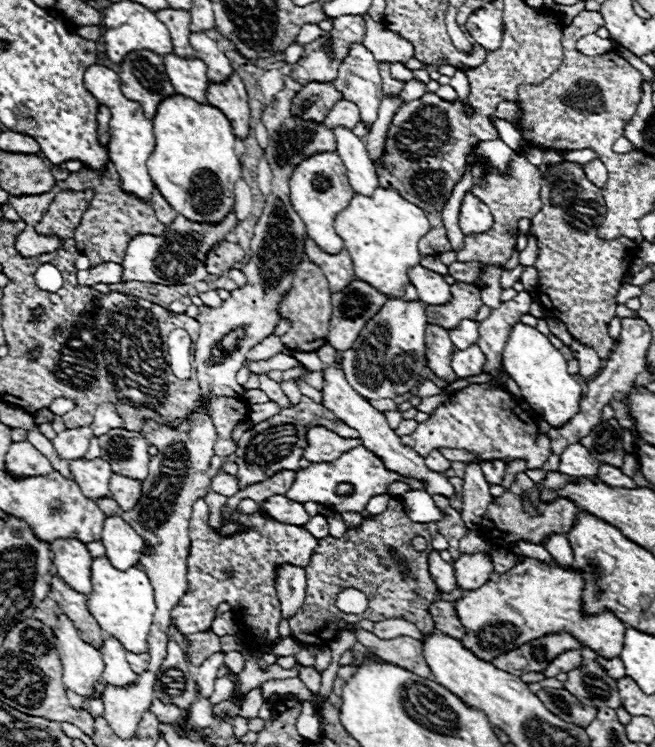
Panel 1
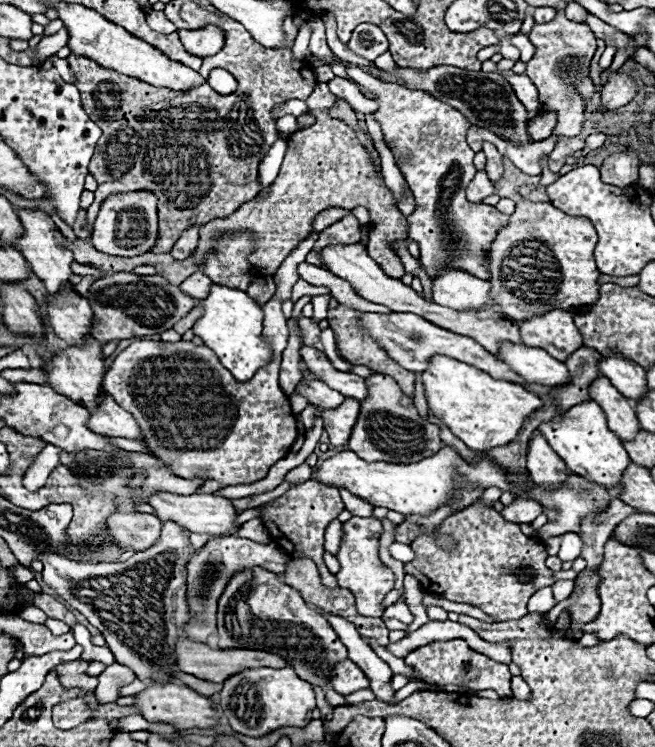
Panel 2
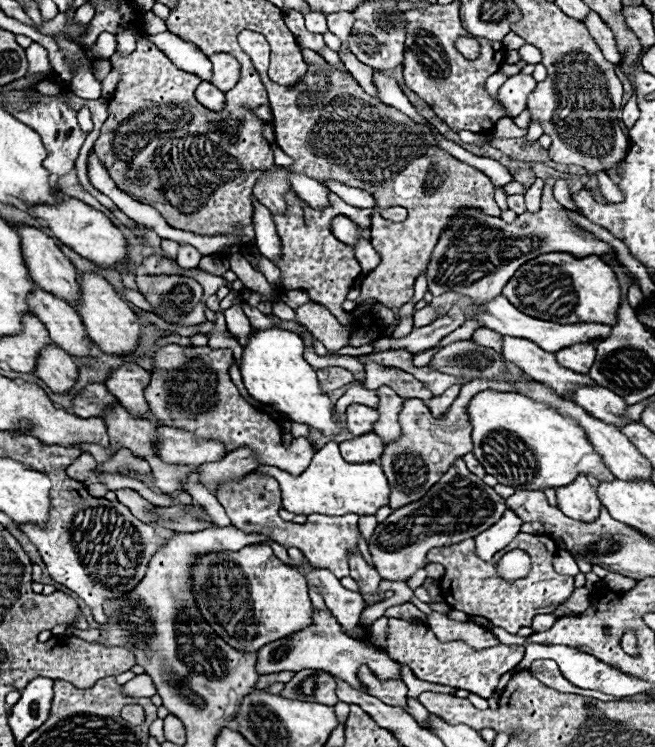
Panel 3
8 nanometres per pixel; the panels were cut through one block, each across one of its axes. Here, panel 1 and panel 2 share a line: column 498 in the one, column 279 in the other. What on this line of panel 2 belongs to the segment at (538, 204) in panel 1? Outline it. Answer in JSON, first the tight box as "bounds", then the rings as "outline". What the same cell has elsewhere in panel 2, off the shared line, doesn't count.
{"bounds":[140,82,408,284],"outline":[[[318,82],[310,98],[306,100],[308,112],[314,114],[314,124],[296,130],[288,138],[288,150],[284,156],[284,164],[280,168],[278,178],[270,186],[270,192],[260,198],[246,202],[238,212],[230,214],[230,218],[216,218],[200,228],[200,242],[192,256],[186,260],[176,260],[170,254],[144,254],[140,256],[140,264],[152,264],[158,268],[160,276],[168,278],[172,284],[182,284],[188,276],[200,270],[200,262],[204,262],[204,254],[216,246],[216,238],[220,238],[220,230],[252,230],[256,234],[256,250],[248,256],[252,266],[264,268],[268,274],[274,274],[284,258],[310,236],[312,220],[316,214],[326,208],[356,208],[364,206],[370,210],[372,223],[368,225],[370,242],[366,252],[376,264],[390,276],[402,278],[406,272],[402,262],[394,250],[396,240],[408,238],[408,220],[398,210],[390,188],[384,184],[384,178],[376,170],[372,156],[366,152],[362,142],[356,138],[356,132],[342,120],[332,118],[328,110],[336,104],[336,96],[328,90],[328,84]]]}

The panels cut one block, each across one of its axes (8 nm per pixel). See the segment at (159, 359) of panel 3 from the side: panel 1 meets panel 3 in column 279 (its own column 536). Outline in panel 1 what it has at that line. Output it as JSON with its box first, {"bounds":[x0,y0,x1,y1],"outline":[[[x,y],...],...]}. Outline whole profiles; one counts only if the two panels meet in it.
{"bounds":[402,384,550,468],"outline":[[[470,384],[464,390],[456,390],[452,398],[440,404],[426,422],[420,422],[410,436],[412,440],[402,440],[402,442],[412,446],[418,454],[424,456],[428,456],[428,452],[434,448],[458,448],[478,454],[480,462],[502,460],[504,464],[510,464],[514,460],[524,460],[528,468],[542,468],[542,464],[550,456],[550,438],[538,430],[538,424],[518,406],[514,396],[504,386],[498,384]]]}

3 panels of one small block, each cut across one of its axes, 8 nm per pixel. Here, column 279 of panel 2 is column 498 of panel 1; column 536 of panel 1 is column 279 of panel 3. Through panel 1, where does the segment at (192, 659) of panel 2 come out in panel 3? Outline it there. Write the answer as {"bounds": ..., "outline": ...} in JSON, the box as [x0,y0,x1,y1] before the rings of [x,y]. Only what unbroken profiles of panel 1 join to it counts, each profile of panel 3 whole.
{"bounds":[258,610,402,690],"outline":[[[314,610],[312,614],[312,624],[304,630],[298,630],[286,638],[280,638],[276,642],[270,642],[266,646],[262,646],[258,650],[258,672],[260,674],[272,674],[272,672],[284,672],[284,670],[292,670],[292,672],[300,672],[304,668],[320,668],[326,670],[338,678],[344,678],[346,682],[350,682],[350,686],[356,686],[360,690],[362,684],[356,678],[356,670],[360,664],[368,664],[370,670],[380,678],[380,680],[402,680],[400,676],[400,666],[396,666],[396,662],[392,662],[386,654],[380,654],[378,650],[374,650],[368,644],[362,644],[360,640],[354,640],[350,636],[346,636],[340,630],[340,624],[336,622],[336,618],[332,616],[332,612],[328,610]]]}

